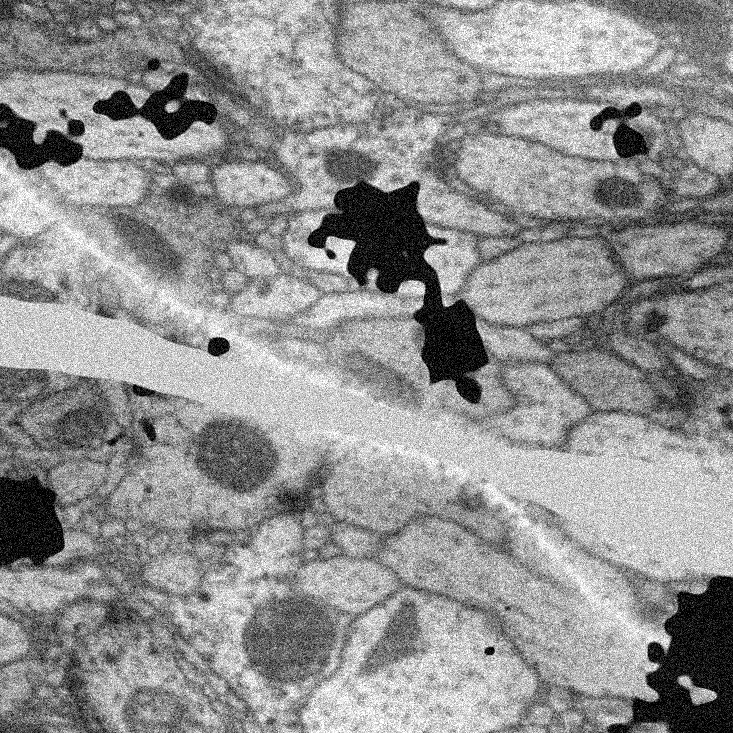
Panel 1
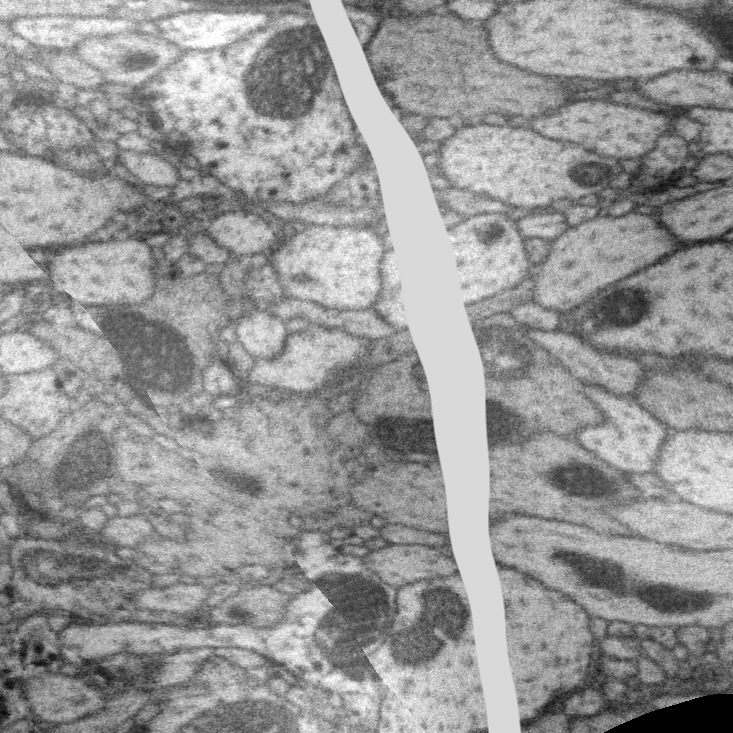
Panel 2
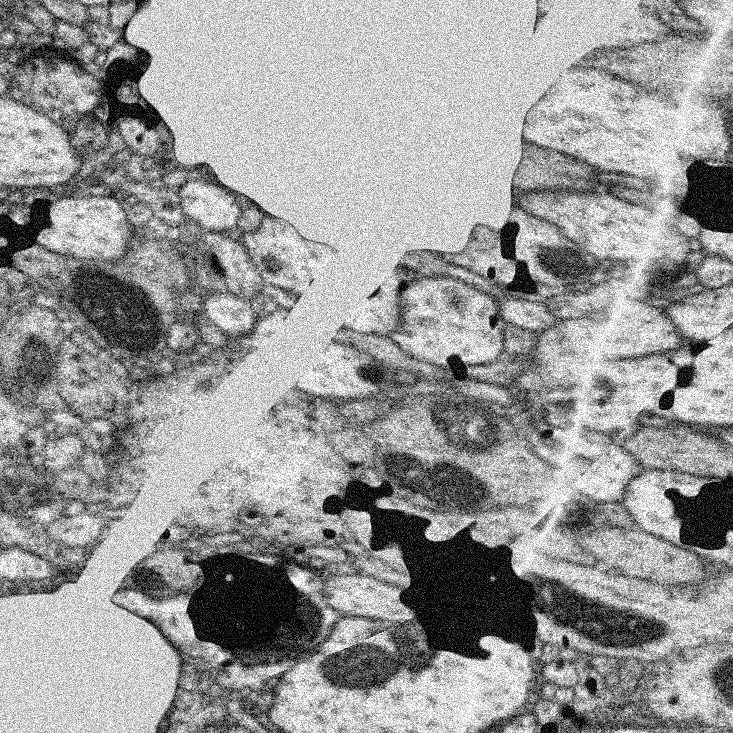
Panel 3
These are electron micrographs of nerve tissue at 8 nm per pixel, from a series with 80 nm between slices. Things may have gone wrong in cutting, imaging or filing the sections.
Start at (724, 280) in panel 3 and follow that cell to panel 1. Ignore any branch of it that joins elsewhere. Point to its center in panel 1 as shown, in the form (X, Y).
(689, 182)

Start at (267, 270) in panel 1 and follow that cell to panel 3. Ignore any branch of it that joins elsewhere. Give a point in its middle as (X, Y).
(234, 315)

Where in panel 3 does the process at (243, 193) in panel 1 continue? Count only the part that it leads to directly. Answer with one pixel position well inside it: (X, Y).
(211, 207)

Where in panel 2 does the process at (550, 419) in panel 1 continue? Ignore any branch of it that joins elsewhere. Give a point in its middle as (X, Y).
(633, 439)

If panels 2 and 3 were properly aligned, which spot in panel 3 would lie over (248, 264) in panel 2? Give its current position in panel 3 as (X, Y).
(209, 237)

